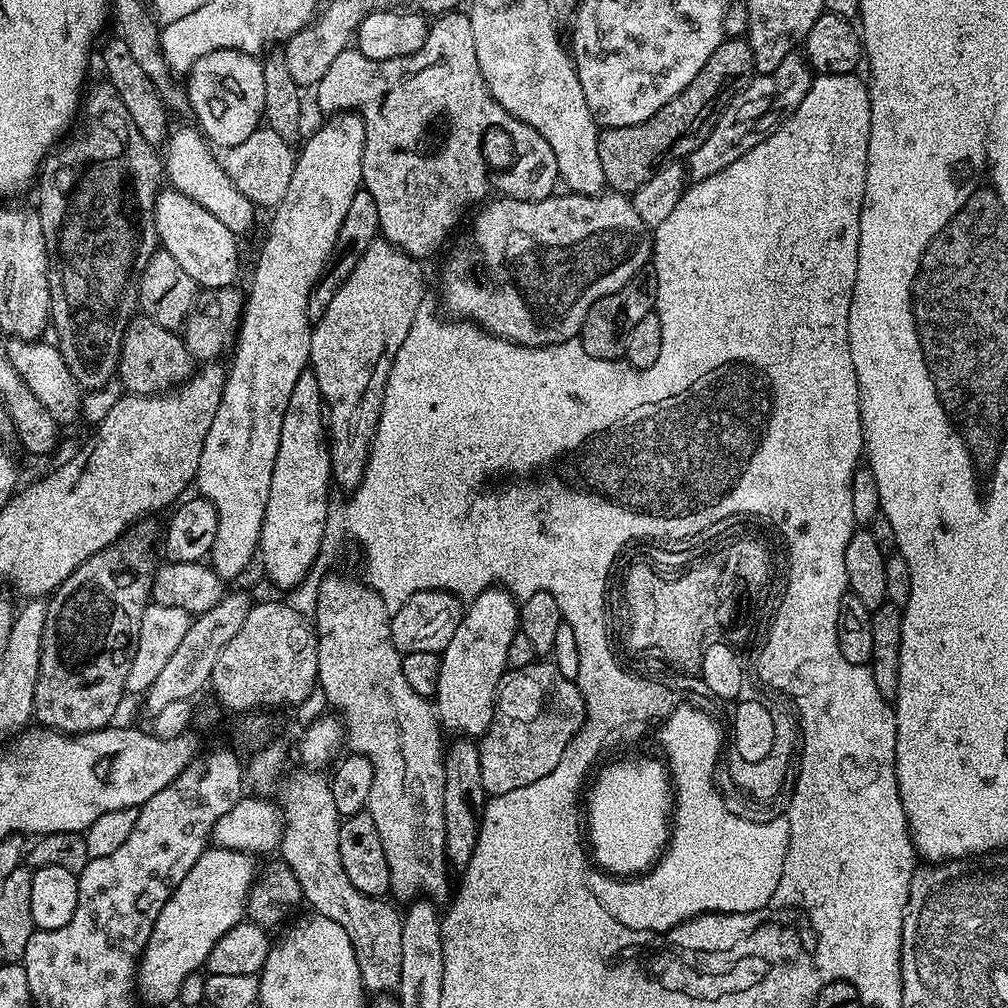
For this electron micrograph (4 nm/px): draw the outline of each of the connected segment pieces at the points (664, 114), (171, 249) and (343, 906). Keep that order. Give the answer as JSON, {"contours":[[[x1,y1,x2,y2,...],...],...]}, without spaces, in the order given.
{"contours":[[[725,38,718,50,714,50,714,54,706,58,706,66,698,70,694,82,690,82,690,86,686,86,682,94,670,98,670,102,666,102,666,106,662,106,658,114,634,126,603,129,598,142,598,158,602,162,605,185,611,191,621,194,631,194,640,189,665,159,663,156,703,118,704,111,715,102,716,95,724,88,724,83,729,80,736,84,740,80,740,84,747,81,753,72,752,48,747,39]],[[164,190,157,195,154,218,156,233,160,239,159,247,168,252,170,258,174,258,174,262,178,262,178,266,182,266,186,274,190,274,190,278,194,278,197,286,201,289,227,288,237,283,236,275,240,272,240,248,236,245,237,233,232,232,224,223,218,222,218,218,210,214,210,210,198,206,193,200,186,198,186,194,175,190]],[[299,770,280,788,278,803,284,814,284,833,280,839,279,855,283,863,294,870,300,883,300,890,305,901,308,900,311,911,321,912,326,918,334,918,346,934,350,934,350,942,354,946,354,954,358,958,360,981,369,993,392,992,400,986,400,967,402,966,402,916,395,903,387,904,384,898,362,894,346,878,346,870,342,870,342,854,338,854,338,830,340,829,341,814,334,806,334,794,329,777,320,770]]]}

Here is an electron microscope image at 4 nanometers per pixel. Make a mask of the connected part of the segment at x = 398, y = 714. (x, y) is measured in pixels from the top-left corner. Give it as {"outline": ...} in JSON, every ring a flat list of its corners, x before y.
{"outline":[[328,576,323,581,319,581,318,587,316,589,316,610,314,613,314,627,316,630,316,641,318,642,318,674,316,675,318,681,319,691,322,693,324,691,324,696,333,704,334,707,340,708,339,715,342,717,342,723,344,725,344,734,346,737,346,744,348,744,353,753,357,756,365,756,370,760,370,766,374,768,374,786,370,786,370,798,368,799,367,811,370,814,370,818,374,818,374,826,378,826,378,834,382,838,382,850,386,854,386,866,390,866,390,882,392,887,390,889,391,895,397,901,404,900,403,902,411,902,417,898,427,898,433,902,441,902,440,900,447,901,450,896,450,888,448,892,448,872,450,873,450,865,448,863,448,851,446,850,446,818,444,817,444,811,442,810,442,786,444,785,444,753,442,749,442,744,440,748,440,735,442,735,442,730,439,726,439,721,436,718,436,709,430,703,429,697,419,696,414,694,414,689,408,683,406,683,406,678,402,675,402,662,400,661,401,652,394,646,392,641,392,618,390,613,386,610,386,606,382,602,382,598,375,592,373,588,368,587,367,583,363,579,355,580,352,576]]}

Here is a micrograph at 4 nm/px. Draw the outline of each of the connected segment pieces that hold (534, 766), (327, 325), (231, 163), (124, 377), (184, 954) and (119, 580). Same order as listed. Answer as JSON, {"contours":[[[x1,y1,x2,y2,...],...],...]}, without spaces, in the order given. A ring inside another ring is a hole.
{"contours":[[[537,662,530,666,511,669,500,681,496,694,496,713,487,732,479,737,480,765,482,766,482,786,489,797,498,794,510,794,510,790,518,790,518,786,530,786,530,782,538,782,538,778,546,778,554,766,558,766,558,758,566,754,566,746,580,732,585,718,584,699,580,687,575,680,566,678,551,662]],[[377,238,372,245,362,254,352,273,342,282,342,286,330,298,326,310,320,320,315,321,310,338,310,370,318,378,321,397,328,408,328,421,326,423,326,432,330,437,330,451,332,453,332,478,335,487,348,488,354,490,362,482,364,477,364,467,368,464,368,453,372,446,372,435,376,433,376,419,380,417,380,406,384,399,384,387,390,374,390,366,402,346,406,342,406,334,410,334,410,326,414,318,422,311,420,304,424,300,424,272,420,269,421,261,419,259,407,256,401,248,395,248,388,240]],[[261,126,256,129,246,142,235,142,231,145,225,156,222,156,222,163,226,174,235,180,238,190,246,194,246,198,252,200,253,205,260,204,267,210,276,209,290,187,290,174,294,174,297,153,292,152,293,145,282,139,273,128]],[[133,316,124,331,124,345,120,351,118,380,124,383,123,391,137,396,159,394,187,381,194,371,194,357,184,345,183,335,166,326,158,326,150,317]],[[209,846,198,862,190,866,186,878,178,882,174,894,170,894,154,922,154,930,138,965,138,992,144,995,146,1003,175,1001,182,990,182,982,207,965,214,942,245,919,248,895,258,879,256,864,252,860,255,859,247,852]],[[137,523,115,544,82,562,82,566,78,566,78,570,74,570,74,574,51,593,44,614,42,650,32,707,37,725,52,728,55,732,79,734,107,728,115,721,112,719,126,697,126,678,134,662,142,614,149,606,152,578,158,567,151,556,152,528,144,523]]]}

